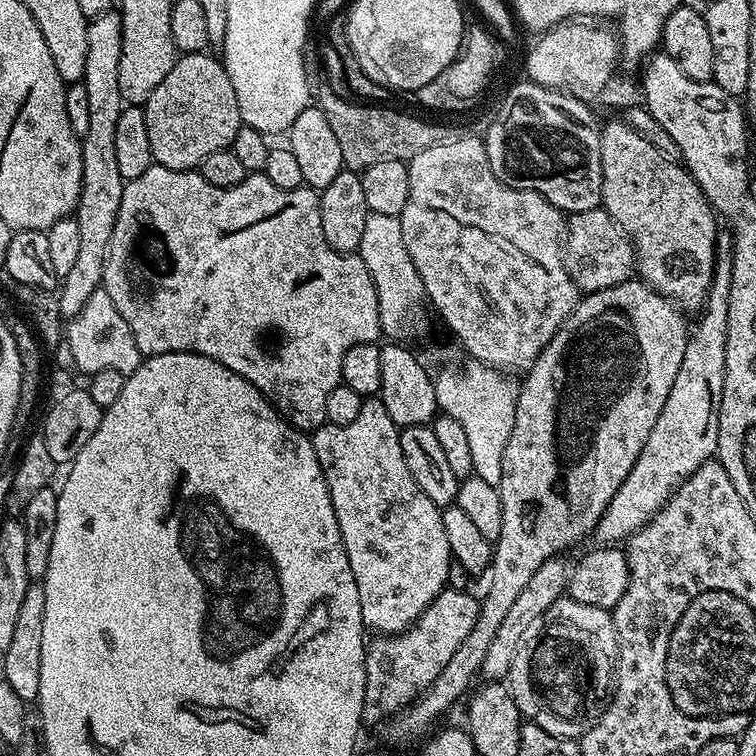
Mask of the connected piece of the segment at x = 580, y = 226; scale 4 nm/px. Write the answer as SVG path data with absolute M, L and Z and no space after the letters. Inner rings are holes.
M602 206L594 210L573 212L567 217L562 247L566 270L581 293L618 286L633 275L636 250L623 228L610 218Z

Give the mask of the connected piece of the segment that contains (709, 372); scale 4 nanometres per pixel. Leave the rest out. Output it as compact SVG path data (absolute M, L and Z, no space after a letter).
M720 230L716 233L716 257L714 258L714 274L710 282L710 290L704 303L695 317L696 325L691 325L686 354L682 354L682 366L678 366L678 374L674 378L674 386L670 386L670 395L666 397L666 406L662 406L662 414L658 414L658 422L654 422L654 430L650 430L650 438L646 438L646 446L642 446L642 454L638 454L638 462L630 470L626 482L618 486L618 494L610 498L608 509L596 523L595 535L601 536L604 542L624 542L638 531L644 524L656 517L665 502L671 498L682 481L698 466L716 456L718 446L718 410L722 402L722 382L726 370L726 330L730 314L730 278L734 270L734 254L732 253L732 233Z

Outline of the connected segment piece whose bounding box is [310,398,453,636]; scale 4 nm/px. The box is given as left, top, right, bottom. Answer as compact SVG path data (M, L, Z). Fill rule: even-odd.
M379 398L365 399L354 422L346 426L326 422L311 433L310 439L330 490L334 518L338 518L338 530L346 546L346 558L350 558L354 582L358 582L358 602L362 606L364 627L385 636L405 632L420 617L422 610L445 591L448 582L448 566L453 559L450 542L446 542L446 526L442 526L442 510L422 494L418 482L410 475L406 458L402 458L400 428L390 414L386 414L386 406Z

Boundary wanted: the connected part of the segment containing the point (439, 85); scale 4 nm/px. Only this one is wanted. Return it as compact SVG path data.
M469 23L464 29L462 51L456 61L434 82L426 82L426 86L416 89L414 99L424 108L432 112L460 112L468 108L480 96L480 91L488 84L488 79L496 72L496 59L500 56L501 41L483 23Z

